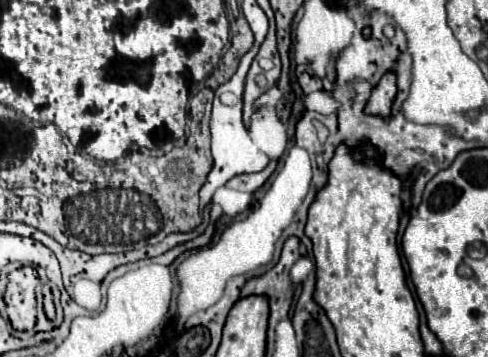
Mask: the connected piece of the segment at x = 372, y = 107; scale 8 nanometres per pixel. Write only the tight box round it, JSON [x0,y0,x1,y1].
[365,70,397,118]

